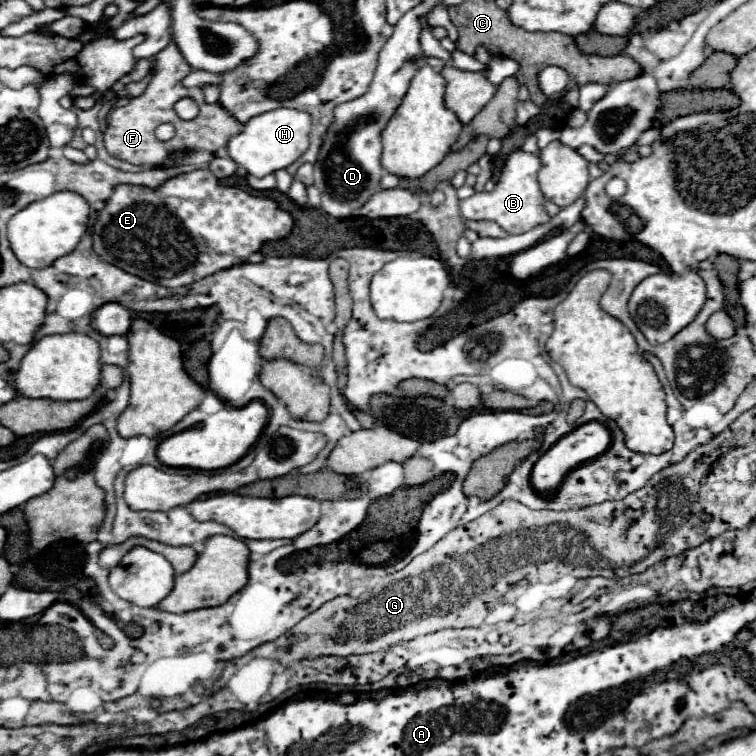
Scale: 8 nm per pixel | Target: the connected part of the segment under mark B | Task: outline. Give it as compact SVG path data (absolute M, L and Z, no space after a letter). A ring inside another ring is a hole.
M522 150L512 152L506 160L506 166L498 178L494 192L480 192L466 200L460 200L460 216L464 220L492 220L500 224L508 234L522 234L538 224L546 224L550 216L542 208L544 194L538 186L538 170L540 158L536 154L528 154Z

